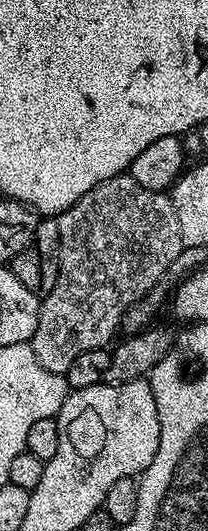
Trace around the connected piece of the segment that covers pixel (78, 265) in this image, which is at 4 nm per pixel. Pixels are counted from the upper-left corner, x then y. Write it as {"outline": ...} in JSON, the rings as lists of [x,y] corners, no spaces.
{"outline":[[[128,174],[100,182],[57,217],[57,221],[60,226],[60,270],[56,285],[41,299],[40,318],[30,345],[40,366],[54,375],[65,375],[68,366],[72,366],[80,354],[107,347],[115,339],[114,334],[117,335],[127,309],[159,285],[158,279],[169,273],[172,262],[176,262],[182,253],[183,245],[171,197],[166,192],[140,186],[140,182]]]}

